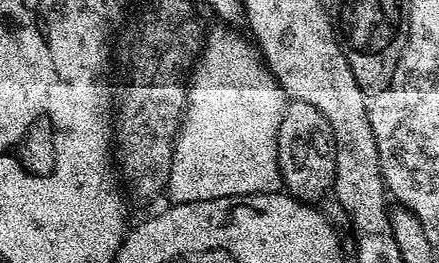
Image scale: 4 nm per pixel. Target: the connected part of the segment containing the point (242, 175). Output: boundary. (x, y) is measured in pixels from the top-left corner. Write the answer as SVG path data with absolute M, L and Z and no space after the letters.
M223 29L227 30L213 30L210 34L208 31L201 47L201 56L187 82L185 117L181 120L181 131L177 133L177 142L173 145L171 172L167 179L168 201L173 204L244 194L271 194L282 189L277 163L277 137L287 95L263 65L250 39L240 38L241 34L236 29Z

